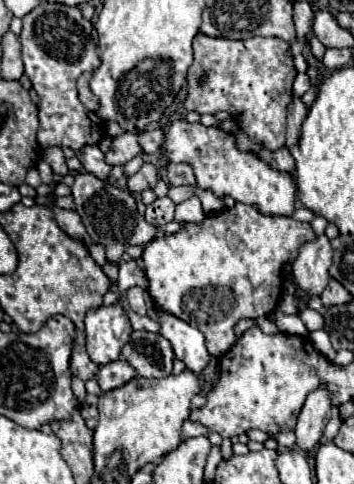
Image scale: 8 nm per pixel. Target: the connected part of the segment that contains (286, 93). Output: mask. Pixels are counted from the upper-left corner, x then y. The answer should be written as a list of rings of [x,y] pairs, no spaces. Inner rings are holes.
[[[197,33],[193,39],[193,65],[187,73],[187,97],[183,101],[187,111],[195,111],[199,115],[209,113],[215,115],[219,111],[227,111],[231,119],[259,145],[269,151],[277,151],[285,145],[285,131],[287,131],[287,107],[293,99],[293,79],[297,75],[293,57],[289,55],[289,43],[277,37],[251,37],[243,41],[235,39],[221,39]],[[207,75],[207,81],[199,85],[199,77]]]

